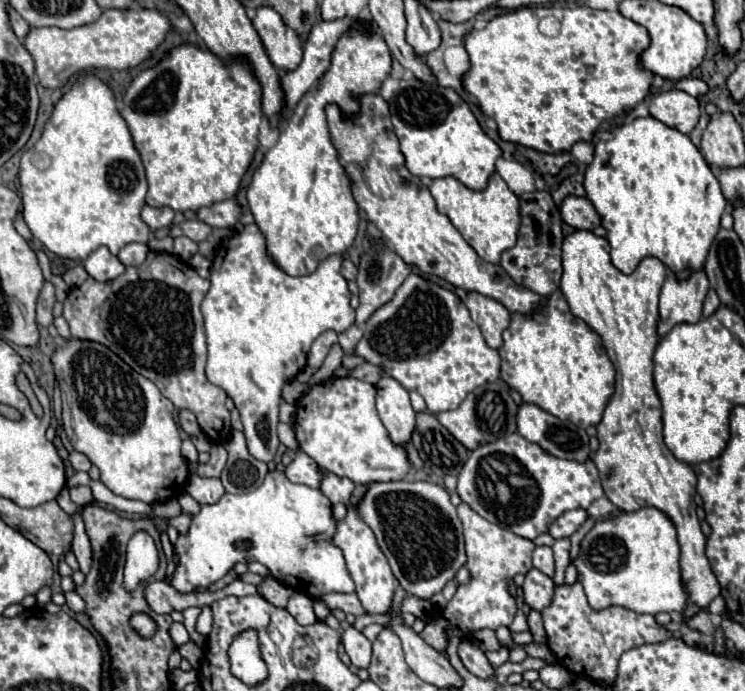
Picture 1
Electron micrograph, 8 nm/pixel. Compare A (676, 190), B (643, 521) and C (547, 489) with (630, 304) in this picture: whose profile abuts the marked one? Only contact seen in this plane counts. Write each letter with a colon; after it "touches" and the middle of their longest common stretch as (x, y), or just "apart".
A: touches (639, 261)
B: touches (677, 542)
C: touches (598, 475)

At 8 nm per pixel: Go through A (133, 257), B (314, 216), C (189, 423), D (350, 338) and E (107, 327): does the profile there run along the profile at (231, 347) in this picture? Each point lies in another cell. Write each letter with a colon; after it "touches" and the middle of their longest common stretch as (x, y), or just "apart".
A: apart
B: touches (280, 266)
C: apart
D: touches (347, 329)
E: touches (206, 343)

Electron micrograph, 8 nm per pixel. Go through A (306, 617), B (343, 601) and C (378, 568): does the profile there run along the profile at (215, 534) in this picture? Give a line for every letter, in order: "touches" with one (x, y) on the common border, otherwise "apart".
A: touches (304, 594)
B: touches (337, 592)
C: touches (343, 556)

